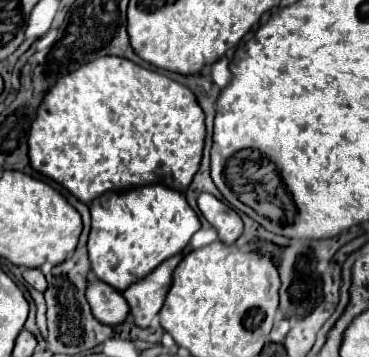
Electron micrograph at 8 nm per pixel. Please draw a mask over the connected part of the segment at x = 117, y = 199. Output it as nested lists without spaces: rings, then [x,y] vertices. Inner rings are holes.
[[[159,184],[133,188],[119,194],[103,194],[93,200],[91,204],[91,232],[89,232],[89,262],[91,272],[105,284],[117,288],[119,292],[125,292],[131,284],[139,282],[147,274],[151,274],[163,260],[179,254],[191,240],[191,236],[201,228],[197,214],[187,204],[185,196],[181,192],[163,188]]]

